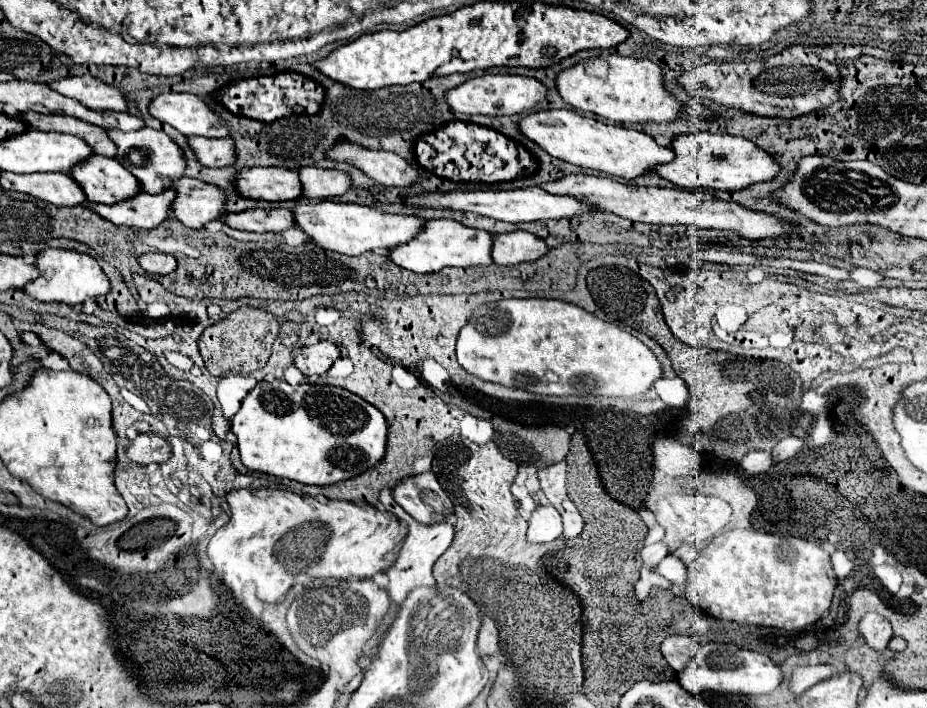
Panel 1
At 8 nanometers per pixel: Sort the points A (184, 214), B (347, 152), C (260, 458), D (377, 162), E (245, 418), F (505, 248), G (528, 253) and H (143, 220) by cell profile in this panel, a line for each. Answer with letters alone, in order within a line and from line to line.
A
B D
C E
F G
H

